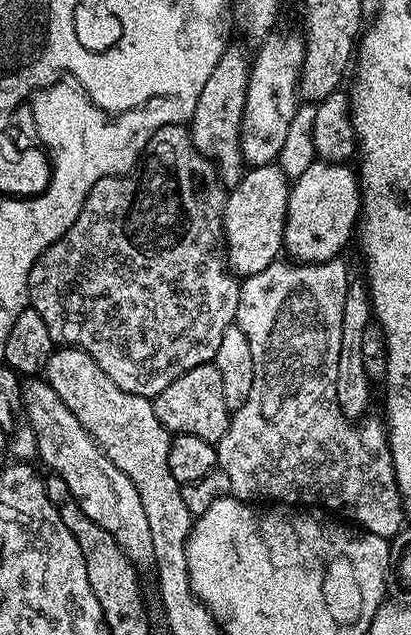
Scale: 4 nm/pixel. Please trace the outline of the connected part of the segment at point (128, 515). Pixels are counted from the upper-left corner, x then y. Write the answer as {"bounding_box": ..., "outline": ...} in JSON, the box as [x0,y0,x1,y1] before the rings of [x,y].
{"bounding_box":[23,378,155,570],"outline":[[[31,378],[23,384],[23,412],[26,423],[33,430],[35,435],[35,451],[38,459],[43,459],[51,467],[50,471],[56,476],[60,476],[69,486],[69,494],[72,500],[81,506],[81,510],[90,520],[97,522],[101,530],[105,530],[121,546],[121,550],[128,556],[132,564],[140,570],[151,570],[155,567],[155,555],[153,554],[153,534],[149,530],[149,521],[145,515],[145,510],[141,506],[141,498],[137,495],[137,486],[113,462],[99,449],[99,443],[77,422],[77,418],[57,398],[53,386],[43,378]]]}

